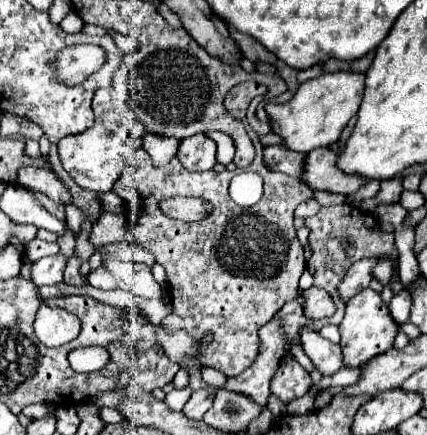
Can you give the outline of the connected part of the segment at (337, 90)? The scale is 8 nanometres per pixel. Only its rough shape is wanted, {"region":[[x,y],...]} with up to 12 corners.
{"region":[[322,74],[266,104],[294,152],[332,146],[356,116],[364,74]]}

